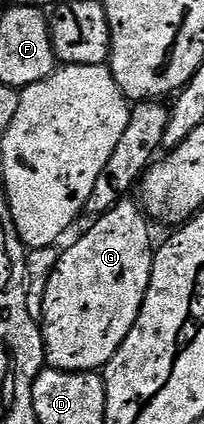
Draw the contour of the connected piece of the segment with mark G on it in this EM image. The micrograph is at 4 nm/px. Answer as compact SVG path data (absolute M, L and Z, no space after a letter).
M120 200L112 209L97 216L93 225L68 250L65 248L61 252L58 267L54 267L50 283L46 283L46 299L42 303L42 319L38 324L44 334L45 362L53 369L71 373L103 370L110 359L114 359L118 347L122 347L126 335L130 335L130 327L134 327L138 319L152 274L154 244L148 230L149 218L143 208L132 201Z

